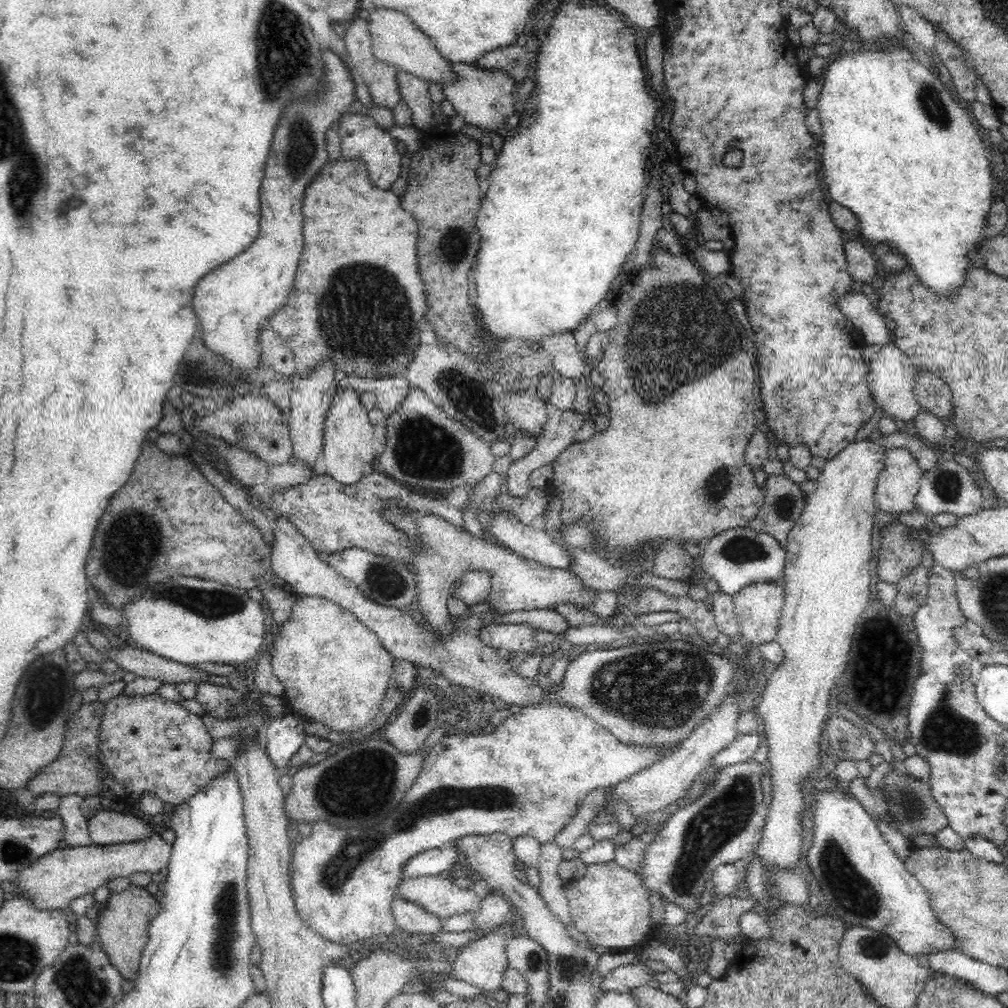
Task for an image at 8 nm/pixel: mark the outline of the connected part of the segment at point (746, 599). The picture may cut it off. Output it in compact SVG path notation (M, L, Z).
M783 580L752 582L732 596L740 638L752 644L775 641L784 606Z

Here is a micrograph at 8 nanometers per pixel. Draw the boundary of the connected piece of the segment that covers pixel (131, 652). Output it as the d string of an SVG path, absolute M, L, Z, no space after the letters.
M111 649L110 660L117 662L119 668L133 672L138 678L160 680L163 683L178 684L193 682L195 685L209 682L210 673L192 665L180 664L175 660L168 660L145 649Z

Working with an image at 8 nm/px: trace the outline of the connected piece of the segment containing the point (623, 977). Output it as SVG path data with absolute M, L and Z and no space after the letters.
M640 962L630 963L628 966L616 968L614 972L602 979L602 990L620 992L632 992L640 986L658 985L653 977L654 972Z

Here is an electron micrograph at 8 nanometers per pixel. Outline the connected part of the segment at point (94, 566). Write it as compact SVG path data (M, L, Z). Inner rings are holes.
M145 439L142 442L142 450L132 466L128 480L122 484L123 488L111 497L108 510L104 510L104 516L108 518L100 518L96 526L96 534L92 538L92 546L86 560L86 578L96 592L104 594L108 602L106 605L120 611L124 610L130 601L141 597L147 588L153 589L155 584L172 577L212 579L247 591L258 588L264 594L262 605L270 610L270 616L272 616L274 630L270 640L274 641L280 626L290 618L292 608L300 595L294 587L273 574L271 554L264 545L259 530L247 520L243 520L214 485L200 474L188 455L189 453L183 453L170 456L158 447L156 441ZM266 568L268 568L268 576L248 576L248 574L262 574L262 570Z

